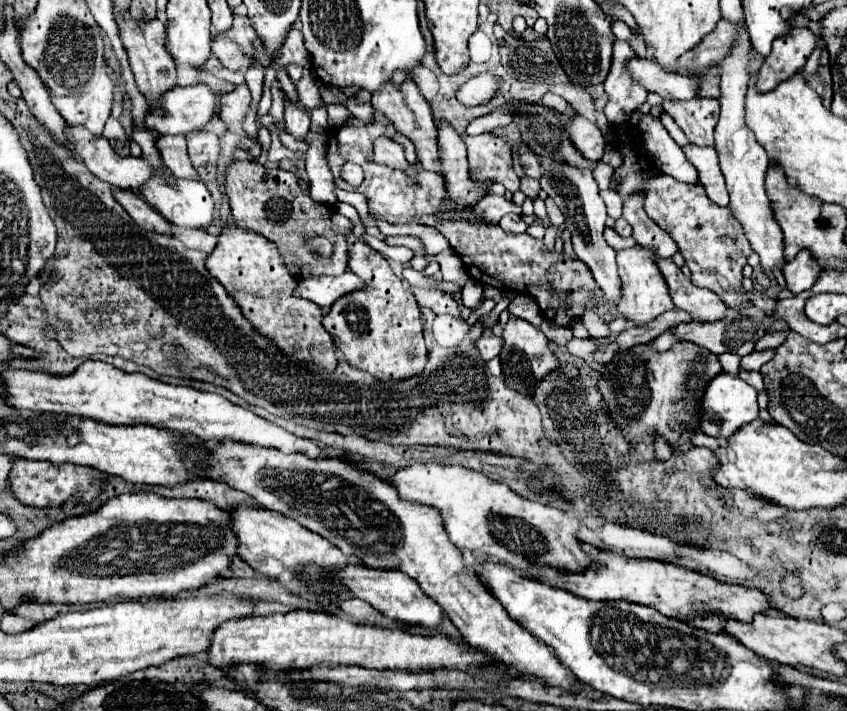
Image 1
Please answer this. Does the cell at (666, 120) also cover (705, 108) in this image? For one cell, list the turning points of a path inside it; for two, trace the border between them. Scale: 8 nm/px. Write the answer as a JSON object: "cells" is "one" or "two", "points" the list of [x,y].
{"cells":"two","points":[[664,110],[681,127],[683,133],[691,141],[691,144]]}

